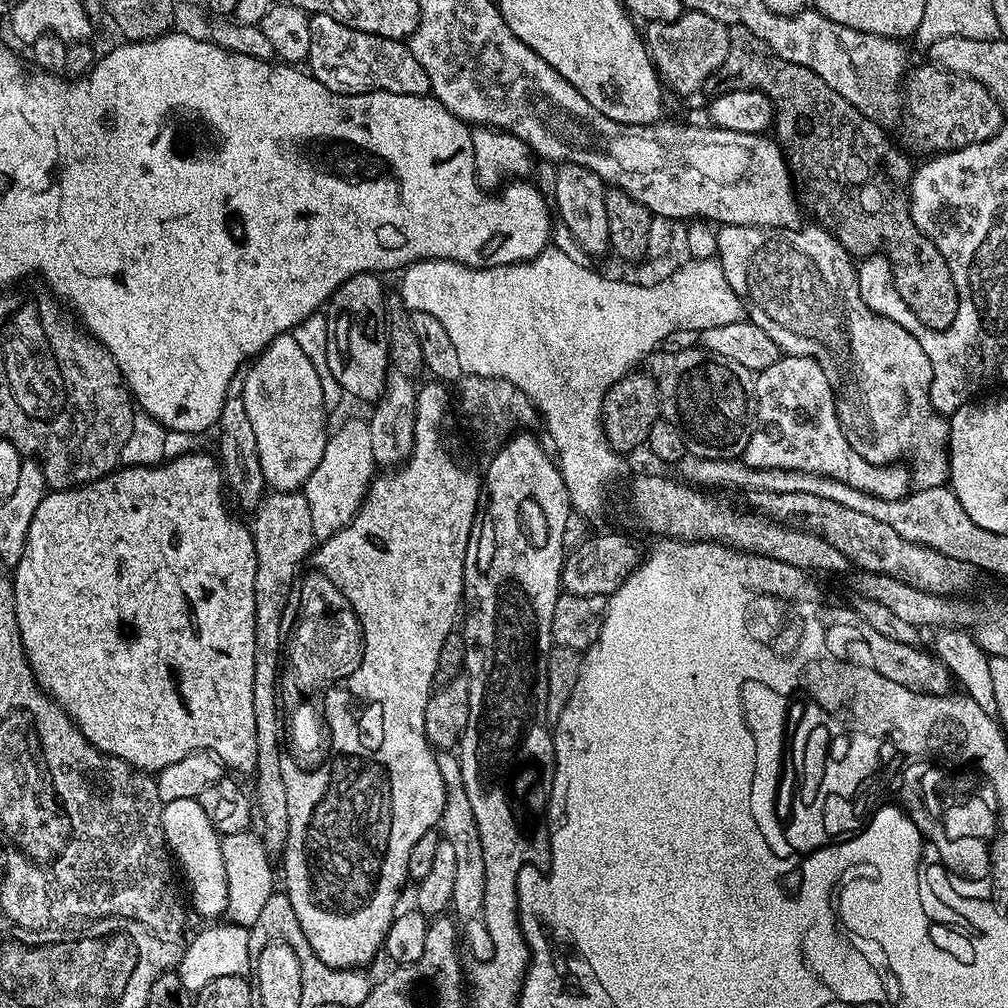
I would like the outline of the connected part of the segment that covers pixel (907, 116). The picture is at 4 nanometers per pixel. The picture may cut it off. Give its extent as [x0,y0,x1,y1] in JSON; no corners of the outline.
[902,62,1006,154]

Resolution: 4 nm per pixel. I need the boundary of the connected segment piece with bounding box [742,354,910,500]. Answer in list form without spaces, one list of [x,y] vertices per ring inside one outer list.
[[[781,355],[774,366],[766,366],[756,376],[756,427],[742,459],[751,468],[781,468],[829,476],[883,500],[900,500],[910,491],[907,467],[866,462],[846,442],[830,382],[820,364],[805,356]]]

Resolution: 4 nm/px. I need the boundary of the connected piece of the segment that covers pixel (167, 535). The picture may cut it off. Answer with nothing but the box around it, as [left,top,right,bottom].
[12,450,258,774]

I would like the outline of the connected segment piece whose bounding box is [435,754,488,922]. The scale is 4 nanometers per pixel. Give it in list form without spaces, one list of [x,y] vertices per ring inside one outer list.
[[[440,754],[435,759],[438,762],[440,782],[446,786],[446,806],[442,806],[442,818],[438,825],[438,832],[443,840],[450,842],[450,847],[453,848],[455,855],[454,888],[450,908],[457,921],[472,920],[475,916],[477,919],[484,910],[484,883],[488,869],[488,860],[482,858],[482,838],[478,834],[478,818],[474,818],[474,810],[470,807],[470,798],[466,795],[466,786],[462,782],[462,766],[459,755]]]

